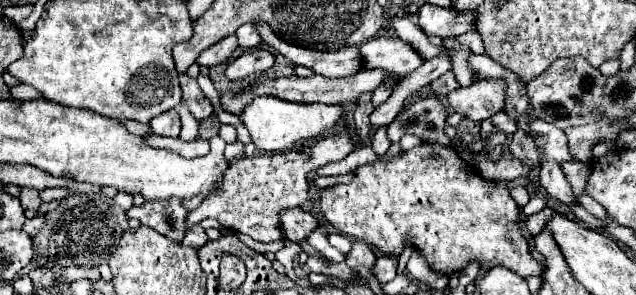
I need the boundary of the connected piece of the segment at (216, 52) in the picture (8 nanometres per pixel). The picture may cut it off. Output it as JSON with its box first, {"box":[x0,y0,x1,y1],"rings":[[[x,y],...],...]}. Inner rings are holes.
{"box":[197,34,237,68],"rings":[[[231,34],[231,36],[223,38],[221,42],[213,44],[211,48],[203,50],[201,56],[197,58],[197,64],[199,66],[207,66],[207,68],[217,66],[217,64],[225,64],[231,58],[231,54],[233,54],[235,48],[237,48],[237,36]]]}

